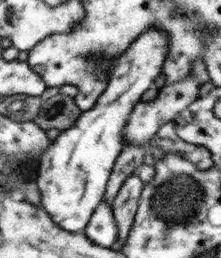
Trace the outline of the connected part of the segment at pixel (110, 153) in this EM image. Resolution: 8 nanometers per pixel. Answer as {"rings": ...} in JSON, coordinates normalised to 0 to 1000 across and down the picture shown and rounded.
{"rings":[[[679,112],[597,163],[498,275],[489,326],[434,403],[371,434],[335,484],[271,512],[186,605],[186,647],[158,682],[186,806],[303,899],[371,899],[457,787],[489,671],[561,570],[548,535],[579,481],[584,438],[633,395],[670,329],[724,291],[760,225],[765,147],[724,112]]]}

